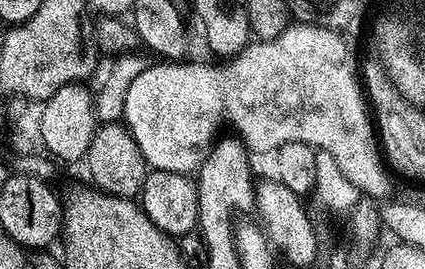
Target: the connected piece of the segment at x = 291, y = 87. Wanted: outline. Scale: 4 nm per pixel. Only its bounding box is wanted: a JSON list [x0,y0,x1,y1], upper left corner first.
[122,23,361,173]

